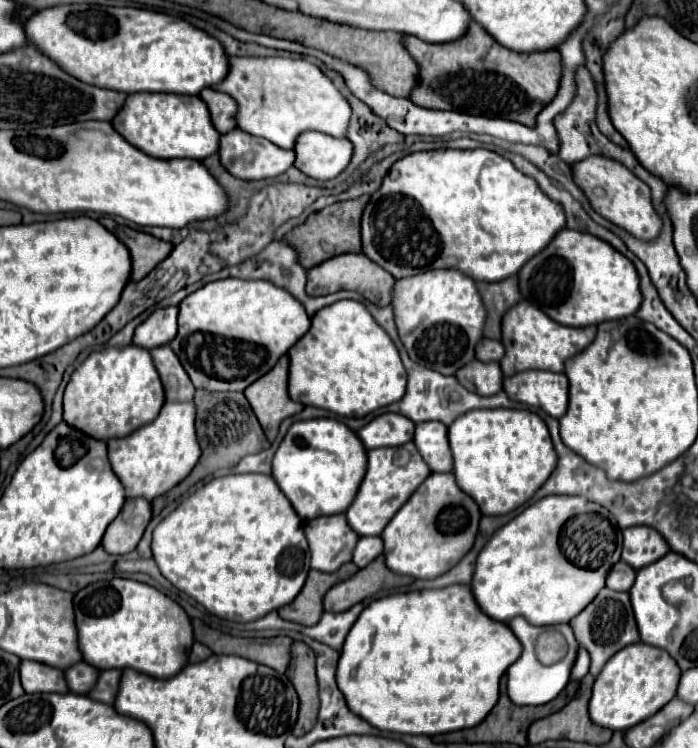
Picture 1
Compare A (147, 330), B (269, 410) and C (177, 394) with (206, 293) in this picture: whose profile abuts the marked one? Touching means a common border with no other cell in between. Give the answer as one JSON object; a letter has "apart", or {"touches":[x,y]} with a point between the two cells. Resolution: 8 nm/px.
{"A":{"touches":[177,324]},"B":{"touches":[266,373]},"C":{"touches":[182,366]}}

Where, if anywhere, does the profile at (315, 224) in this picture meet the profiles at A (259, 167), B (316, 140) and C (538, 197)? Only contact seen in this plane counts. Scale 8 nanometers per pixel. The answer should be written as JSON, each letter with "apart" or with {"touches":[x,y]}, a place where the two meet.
{"A":"apart","B":"apart","C":{"touches":[360,223]}}

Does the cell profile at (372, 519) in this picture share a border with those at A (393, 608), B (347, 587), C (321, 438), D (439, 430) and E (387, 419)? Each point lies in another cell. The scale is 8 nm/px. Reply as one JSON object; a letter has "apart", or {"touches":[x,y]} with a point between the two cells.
{"A":"apart","B":"apart","C":{"touches":[360,482]},"D":{"touches":[421,456]},"E":{"touches":[389,446]}}

